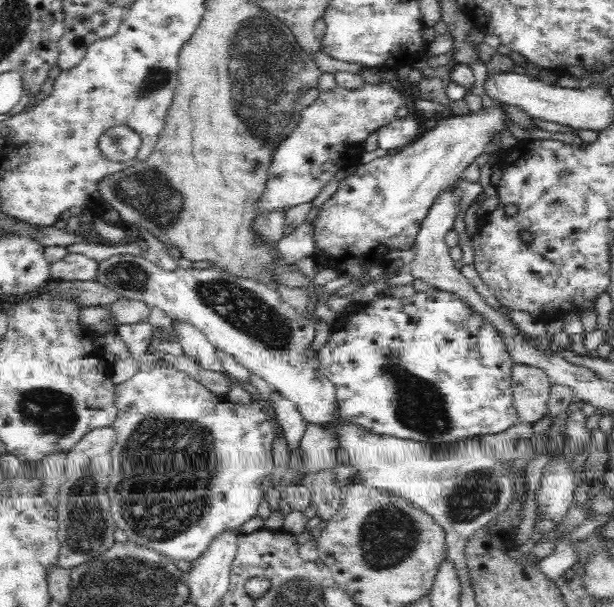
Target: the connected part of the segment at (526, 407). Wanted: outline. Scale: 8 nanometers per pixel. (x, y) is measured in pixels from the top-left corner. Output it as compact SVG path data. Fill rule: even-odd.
M515 364L511 371L511 384L513 387L514 407L518 410L518 421L530 422L533 425L544 414L548 414L549 410L546 404L548 403L552 383L546 372L526 364Z

